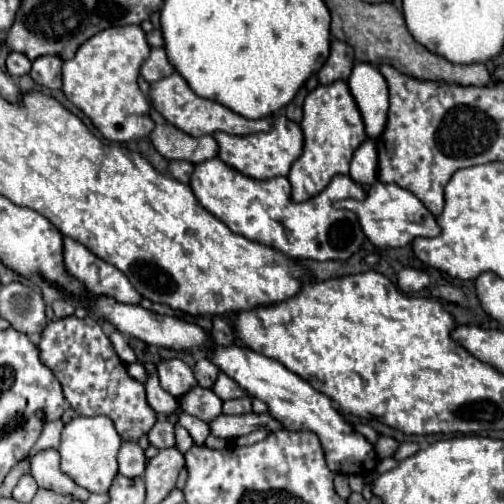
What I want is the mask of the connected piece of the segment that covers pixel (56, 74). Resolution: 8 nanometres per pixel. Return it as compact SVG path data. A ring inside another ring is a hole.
M42 56L32 62L30 76L44 88L62 88L62 58Z

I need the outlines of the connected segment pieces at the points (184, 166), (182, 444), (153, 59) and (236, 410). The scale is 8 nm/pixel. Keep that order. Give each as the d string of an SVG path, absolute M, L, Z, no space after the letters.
M170 160L170 162L168 162L168 170L170 170L170 174L172 174L172 176L174 176L178 182L188 184L190 174L192 174L192 170L194 170L194 166L192 166L190 162L178 162L178 160Z
M176 422L176 448L184 454L186 450L190 450L190 446L192 446L194 442L192 442L192 438L190 438L190 434L188 434L188 430L186 428L182 428L178 422Z
M152 48L148 60L142 64L142 70L140 70L142 78L146 82L150 82L150 84L160 80L160 78L164 78L164 76L170 76L172 72L174 72L174 68L166 58L164 48Z
M250 396L236 398L236 400L226 400L222 412L224 414L248 414L252 410L252 400Z

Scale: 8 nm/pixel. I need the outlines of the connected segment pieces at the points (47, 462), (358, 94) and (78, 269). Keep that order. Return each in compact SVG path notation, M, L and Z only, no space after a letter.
M42 450L30 458L30 474L38 482L40 488L54 490L58 494L70 494L76 500L88 500L90 492L86 488L80 488L76 482L72 482L66 474L60 470L60 458L58 450Z
M354 64L348 88L360 108L368 138L378 138L386 126L388 84L372 64Z
M64 238L64 266L72 278L82 282L94 294L106 294L124 304L140 302L140 294L118 268L96 258L72 238Z

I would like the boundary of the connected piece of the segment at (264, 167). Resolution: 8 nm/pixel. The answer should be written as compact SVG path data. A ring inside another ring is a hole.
M284 114L274 116L270 132L256 132L256 134L248 134L248 136L232 136L232 134L224 134L224 132L214 132L212 136L216 138L216 142L220 146L220 152L218 152L220 160L230 164L238 172L242 172L250 178L258 178L258 180L288 176L292 162L302 154L302 146L304 146L302 128L296 122L288 120Z

